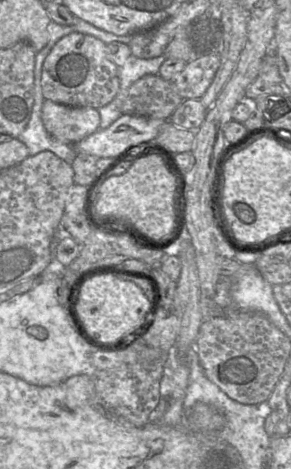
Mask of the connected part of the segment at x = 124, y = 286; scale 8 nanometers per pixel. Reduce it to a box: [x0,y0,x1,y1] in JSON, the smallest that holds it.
[77,274,151,343]

